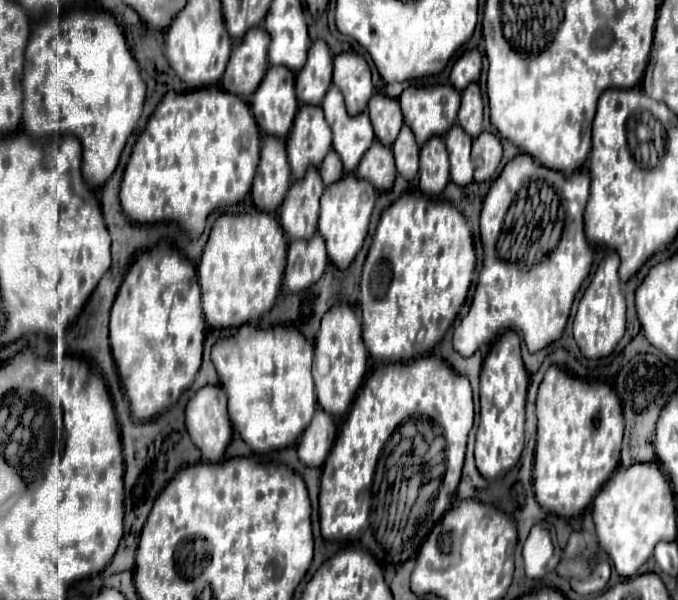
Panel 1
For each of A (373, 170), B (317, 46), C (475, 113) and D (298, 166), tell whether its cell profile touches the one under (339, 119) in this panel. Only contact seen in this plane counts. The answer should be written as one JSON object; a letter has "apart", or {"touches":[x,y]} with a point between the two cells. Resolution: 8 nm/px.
{"A":{"touches":[363,154]},"B":{"touches":[325,94]},"C":"apart","D":{"touches":[328,125]}}

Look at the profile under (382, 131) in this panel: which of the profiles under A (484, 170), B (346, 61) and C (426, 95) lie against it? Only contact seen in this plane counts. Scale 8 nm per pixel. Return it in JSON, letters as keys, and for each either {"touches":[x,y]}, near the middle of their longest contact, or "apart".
{"A":"apart","B":{"touches":[368,99]},"C":{"touches":[401,110]}}

